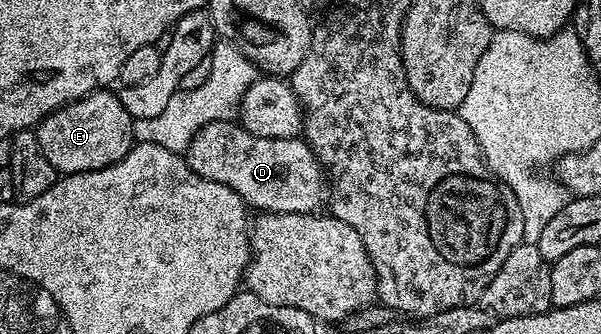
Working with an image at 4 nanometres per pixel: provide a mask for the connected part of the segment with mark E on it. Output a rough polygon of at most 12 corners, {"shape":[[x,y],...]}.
{"shape":[[98,89],[36,127],[59,174],[103,169],[136,144],[117,92]]}

